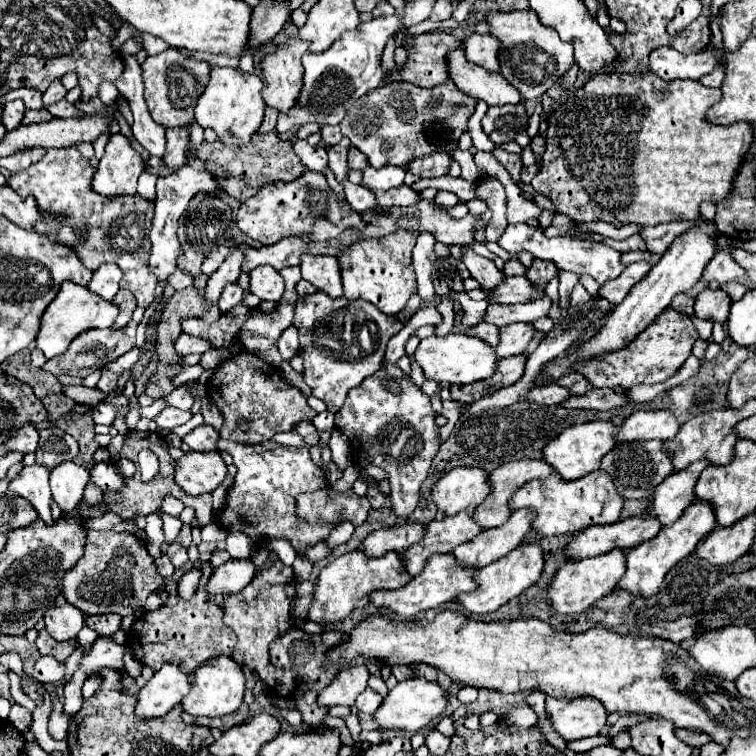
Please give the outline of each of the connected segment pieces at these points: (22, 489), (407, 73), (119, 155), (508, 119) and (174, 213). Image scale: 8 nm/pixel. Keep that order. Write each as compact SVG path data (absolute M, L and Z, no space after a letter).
M33 463L23 465L23 469L9 481L9 491L17 493L19 497L25 497L39 513L39 517L45 523L53 523L51 519L51 489L49 489L49 469Z
M443 31L421 33L409 37L407 59L403 65L395 65L387 75L393 81L409 81L421 87L435 87L447 81L447 53L455 45L461 45L457 37Z
M117 133L107 143L105 155L97 165L91 187L95 193L107 197L135 195L137 177L143 173L143 169L145 165L141 155L121 133Z
M523 103L489 107L489 111L481 123L483 123L485 135L495 145L501 145L505 141L511 141L517 133L523 133L527 129L529 113L527 113L527 107Z
M183 165L181 169L173 171L167 177L159 177L157 181L157 199L155 199L155 217L153 217L153 227L151 227L151 257L149 257L149 269L157 275L159 281L167 285L167 277L175 271L177 267L177 257L181 253L181 245L177 241L177 219L183 215L187 209L187 203L191 201L193 195L197 193L211 193L215 191L217 185L213 177L207 171L197 171L189 165Z

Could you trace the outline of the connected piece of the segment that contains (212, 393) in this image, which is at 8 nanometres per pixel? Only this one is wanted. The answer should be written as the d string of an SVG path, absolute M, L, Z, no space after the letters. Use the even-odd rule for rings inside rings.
M245 349L217 367L217 371L209 379L207 395L225 419L221 427L221 437L237 443L263 443L275 433L291 431L299 421L311 421L317 415L307 405L305 395L285 381L283 371L279 367L267 365L255 353L247 353ZM239 419L247 419L251 429L241 431L237 427Z

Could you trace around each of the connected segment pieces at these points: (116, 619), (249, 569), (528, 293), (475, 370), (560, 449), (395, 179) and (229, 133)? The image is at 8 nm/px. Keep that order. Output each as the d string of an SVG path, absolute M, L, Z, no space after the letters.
M115 613L107 615L87 615L85 625L95 629L99 635L113 635L121 627L121 617Z
M229 559L213 571L207 583L207 591L217 597L239 593L253 581L255 571L257 567L251 559Z
M505 277L497 287L487 291L489 303L525 303L535 297L543 297L543 289L531 285L525 277Z
M449 333L443 337L427 337L419 343L415 355L415 363L423 369L425 379L435 381L439 385L455 385L455 383L475 383L481 379L491 377L495 373L497 357L493 347L477 337L467 337L461 333Z
M591 421L591 423L581 423L581 425L571 425L567 427L559 437L555 437L543 451L543 459L547 459L549 465L555 467L555 471L565 479L581 479L583 475L589 475L601 467L603 455L607 455L615 447L615 435L617 427L609 421Z
M367 165L363 169L363 183L369 185L371 189L383 189L385 191L391 187L399 187L399 185L403 185L403 177L405 177L405 169L395 167L395 165L383 165L381 169Z
M211 67L209 83L195 105L195 121L201 127L215 129L217 137L225 145L243 145L251 139L251 135L259 129L263 121L265 101L261 97L261 89L263 81L253 73L231 67Z

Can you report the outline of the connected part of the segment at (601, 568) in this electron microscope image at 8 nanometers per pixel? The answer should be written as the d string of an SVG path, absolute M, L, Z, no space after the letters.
M615 549L611 553L599 555L599 557L589 557L589 559L581 559L581 561L567 561L553 577L551 585L549 585L549 599L553 609L557 609L563 615L569 613L583 613L587 607L591 607L595 601L603 599L605 595L609 595L619 579L625 573L625 549Z

